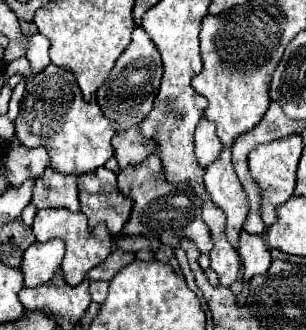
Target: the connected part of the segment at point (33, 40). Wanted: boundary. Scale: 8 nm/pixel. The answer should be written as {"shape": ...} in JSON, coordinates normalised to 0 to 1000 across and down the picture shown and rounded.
{"shape":[[[114,100],[88,118],[88,155],[82,155],[82,173],[95,179],[101,191],[101,221],[121,227],[134,221],[141,209],[154,209],[167,197],[167,179],[160,179],[160,142],[167,130],[134,106],[134,100]]]}

